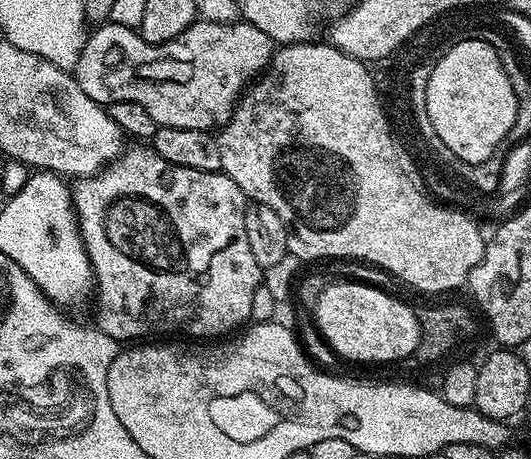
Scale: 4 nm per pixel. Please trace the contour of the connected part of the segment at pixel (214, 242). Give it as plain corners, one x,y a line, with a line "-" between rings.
140,146
144,148
130,148
125,149
124,155
113,161
109,166
103,167
102,171
93,178
82,178
77,181
78,185
73,185
72,188
72,207
76,213
76,219
78,222
78,231
82,238
82,245
86,250
86,257
90,259
90,271
92,273
93,283
98,284
98,324
96,324
97,331
103,332
105,336
111,336
112,339
125,342
134,342
137,336
154,336
157,332
183,332
186,336
214,336
210,338
218,338
221,332
230,332
237,324
245,325
247,321
251,319
250,311
252,310
252,302
254,301
254,295
256,290
260,287
261,276
264,276
263,269
258,267
256,257
252,255
252,246
248,242
248,230
246,229
246,210
248,207
248,201
246,196
240,190
240,186
236,186
236,182
232,182
232,178
227,176
225,172
201,172
200,170
192,170
191,168
185,168
184,166
176,166
175,164
167,164
153,147

